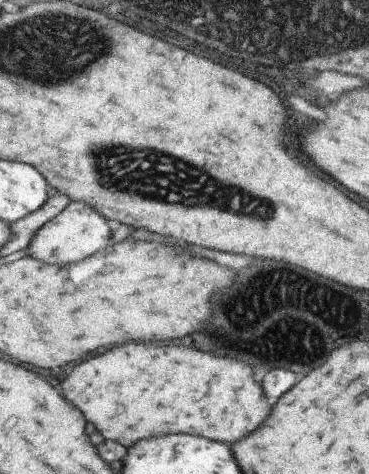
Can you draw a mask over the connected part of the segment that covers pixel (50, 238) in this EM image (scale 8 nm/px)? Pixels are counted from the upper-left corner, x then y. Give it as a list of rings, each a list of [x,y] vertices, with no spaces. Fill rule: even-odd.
[[[72,201],[72,203],[61,214],[48,220],[43,228],[35,234],[29,248],[27,248],[27,257],[37,258],[45,264],[71,264],[77,260],[83,260],[85,256],[91,256],[95,252],[107,249],[107,246],[113,244],[113,230],[111,222],[97,212],[96,208],[85,204],[84,202]]]

